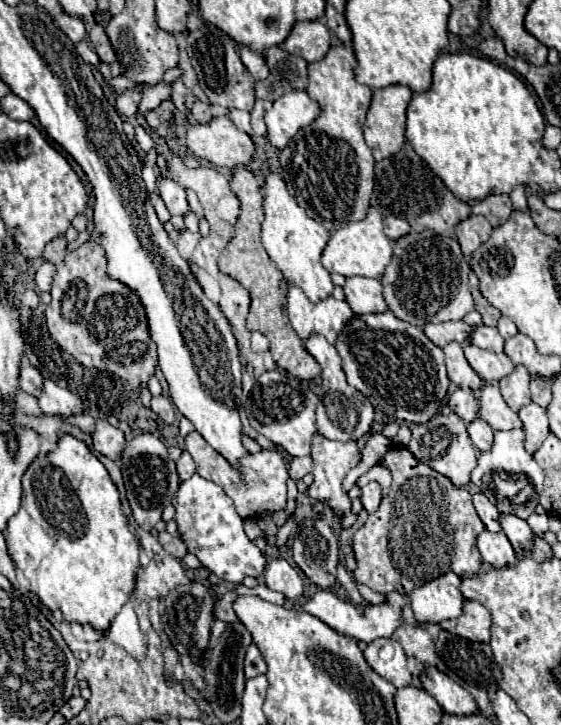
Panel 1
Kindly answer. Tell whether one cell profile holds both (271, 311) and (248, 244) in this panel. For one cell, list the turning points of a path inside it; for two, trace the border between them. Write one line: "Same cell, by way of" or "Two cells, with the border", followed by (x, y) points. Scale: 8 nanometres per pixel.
Same cell, by way of (258, 276)

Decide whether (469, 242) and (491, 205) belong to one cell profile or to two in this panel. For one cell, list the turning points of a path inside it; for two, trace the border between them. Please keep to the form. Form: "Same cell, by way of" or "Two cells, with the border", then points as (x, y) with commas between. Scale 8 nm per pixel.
Two cells, with the border (473, 213), (475, 215), (485, 216), (488, 219), (488, 222), (490, 222), (490, 224), (493, 227)

